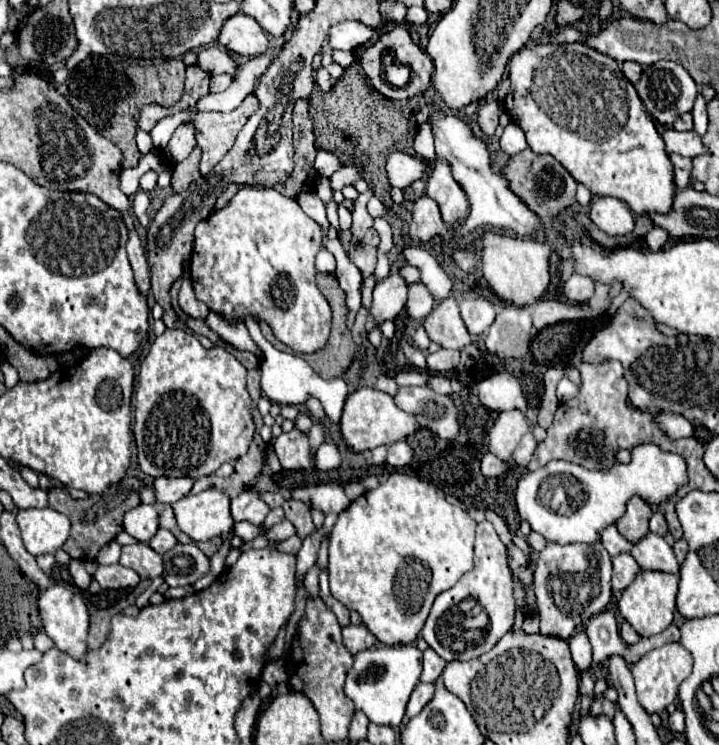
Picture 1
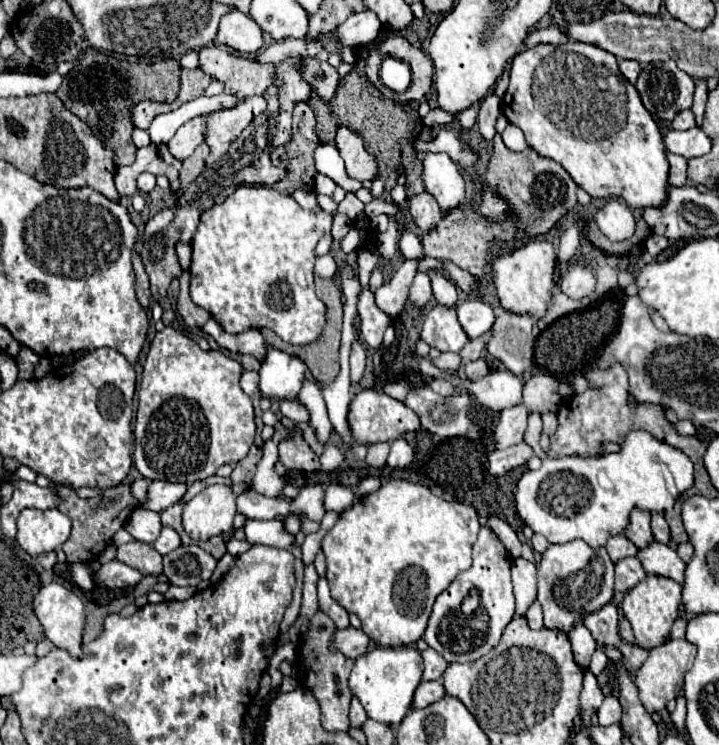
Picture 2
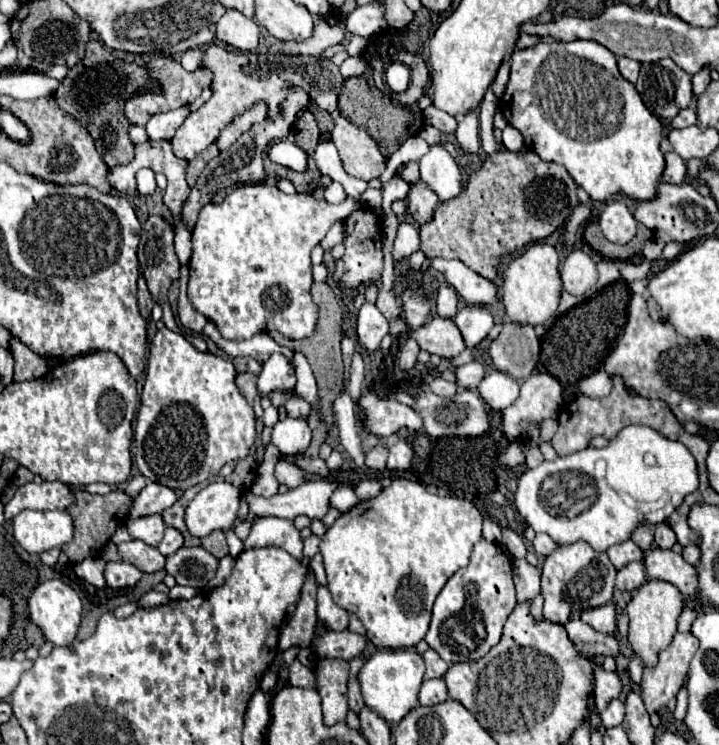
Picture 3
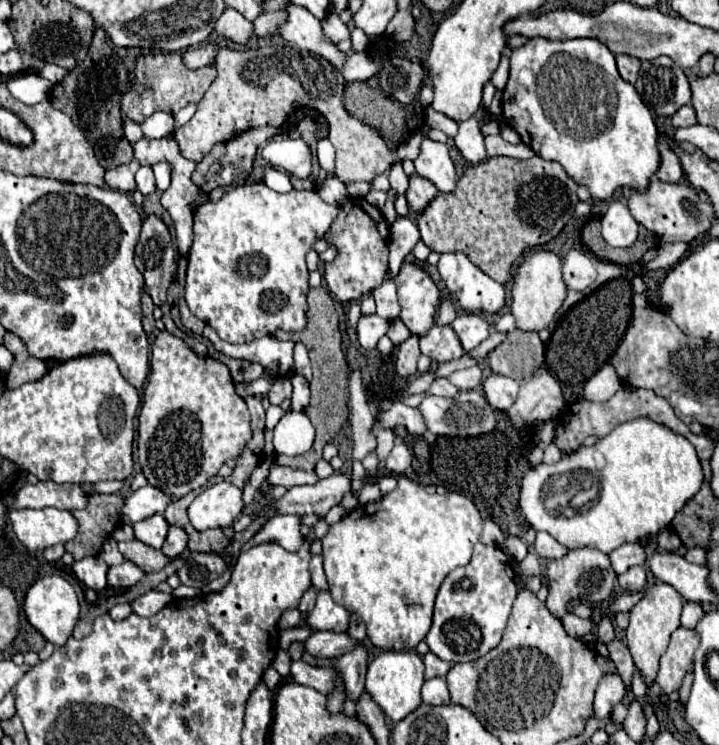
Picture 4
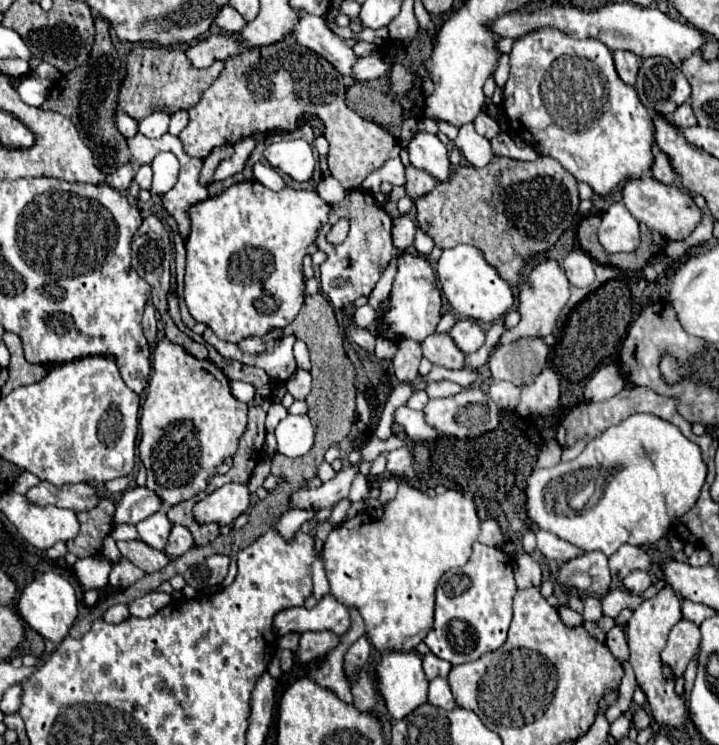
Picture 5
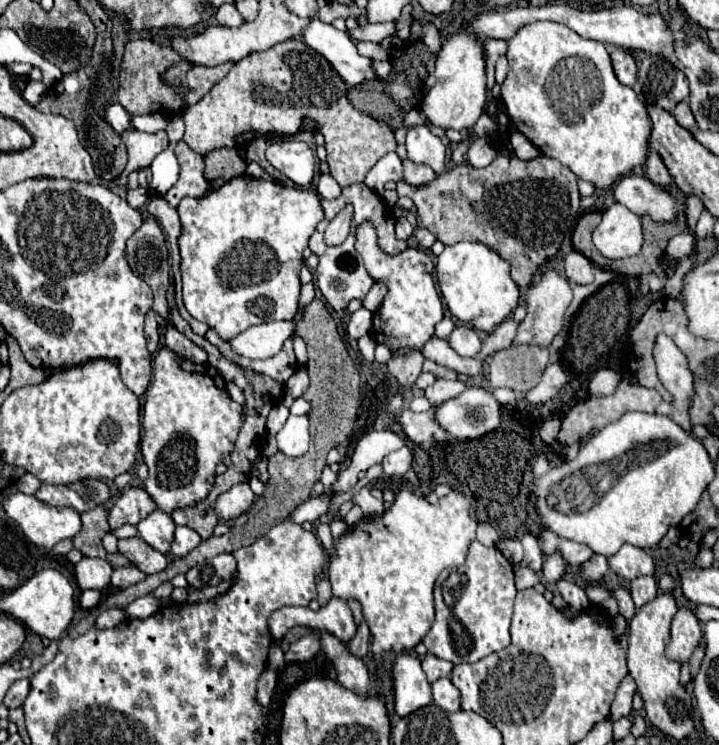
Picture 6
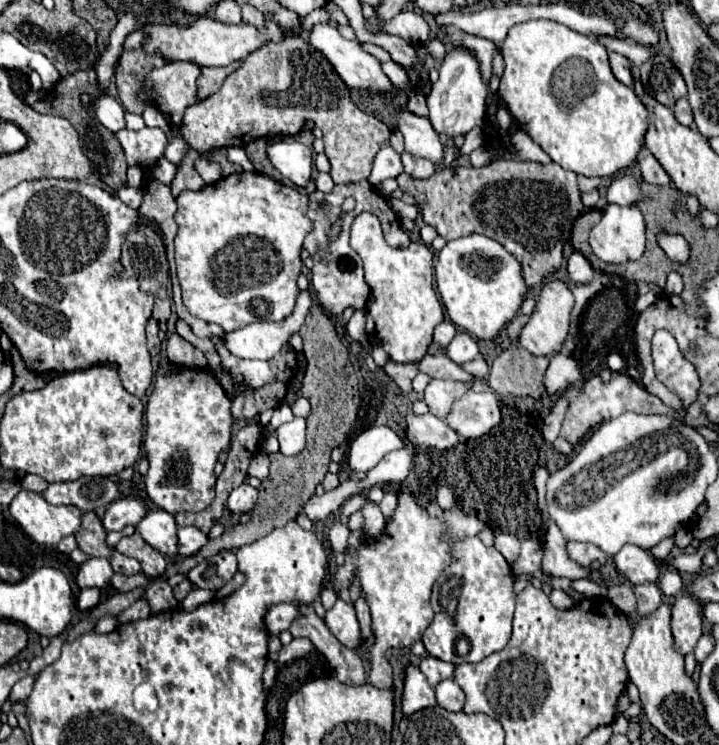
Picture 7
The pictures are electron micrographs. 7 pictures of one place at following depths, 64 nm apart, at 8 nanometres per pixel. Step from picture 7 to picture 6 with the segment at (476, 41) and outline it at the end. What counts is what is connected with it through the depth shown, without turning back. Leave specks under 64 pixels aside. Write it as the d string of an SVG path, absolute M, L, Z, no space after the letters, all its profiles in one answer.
M484 40L484 48L486 48L486 58L488 58L488 68L486 68L486 76L488 76L488 90L494 86L494 62L500 54L506 54L508 44L504 40Z

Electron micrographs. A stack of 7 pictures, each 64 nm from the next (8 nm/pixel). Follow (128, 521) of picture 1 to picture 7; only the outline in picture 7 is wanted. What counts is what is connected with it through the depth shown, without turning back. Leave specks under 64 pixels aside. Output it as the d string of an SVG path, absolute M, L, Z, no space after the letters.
M152 510L146 514L140 524L138 532L140 536L158 552L166 556L176 556L176 546L178 546L178 536L176 536L178 524L172 514L164 510Z

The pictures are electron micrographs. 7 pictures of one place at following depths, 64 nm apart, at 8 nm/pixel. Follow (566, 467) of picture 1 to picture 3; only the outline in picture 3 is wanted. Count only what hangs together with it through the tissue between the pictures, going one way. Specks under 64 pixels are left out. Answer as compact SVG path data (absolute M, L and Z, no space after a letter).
M626 426L610 444L602 450L586 448L568 456L558 456L556 460L544 460L538 468L526 470L518 480L516 508L518 514L536 532L548 534L558 546L574 544L576 540L588 542L594 550L604 552L614 544L630 538L632 530L642 524L660 524L682 504L684 496L698 488L696 460L682 442L672 442L660 436L648 426Z

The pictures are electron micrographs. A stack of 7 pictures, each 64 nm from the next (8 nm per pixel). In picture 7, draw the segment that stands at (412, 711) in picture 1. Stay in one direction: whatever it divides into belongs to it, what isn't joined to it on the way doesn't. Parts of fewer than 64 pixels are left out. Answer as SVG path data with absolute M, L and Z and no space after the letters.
M450 678L442 680L440 684L436 684L434 692L436 692L438 706L442 706L444 710L450 710L450 712L460 712L462 710L462 706L464 706L464 692L454 680L450 680Z

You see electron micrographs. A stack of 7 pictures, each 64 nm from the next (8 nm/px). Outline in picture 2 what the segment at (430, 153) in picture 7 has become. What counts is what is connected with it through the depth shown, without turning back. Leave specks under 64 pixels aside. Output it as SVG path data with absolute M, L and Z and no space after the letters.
M428 154L424 160L426 192L436 198L442 212L448 214L466 204L466 186L458 166L446 154Z

